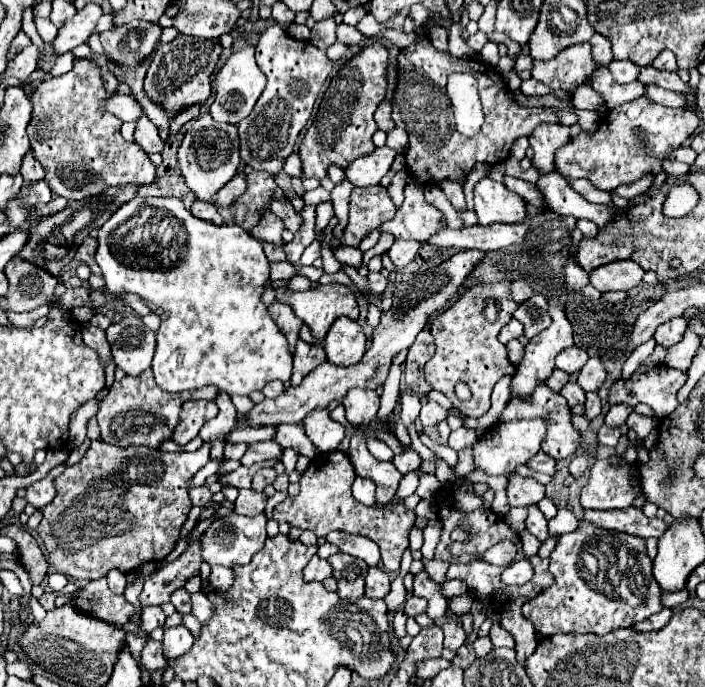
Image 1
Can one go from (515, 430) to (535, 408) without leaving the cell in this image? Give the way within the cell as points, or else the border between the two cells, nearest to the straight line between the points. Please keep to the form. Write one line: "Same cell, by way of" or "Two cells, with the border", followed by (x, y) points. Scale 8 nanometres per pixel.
Two cells, with the border (498, 423), (520, 419), (543, 419), (544, 423), (546, 423), (547, 433), (541, 442), (540, 451)

